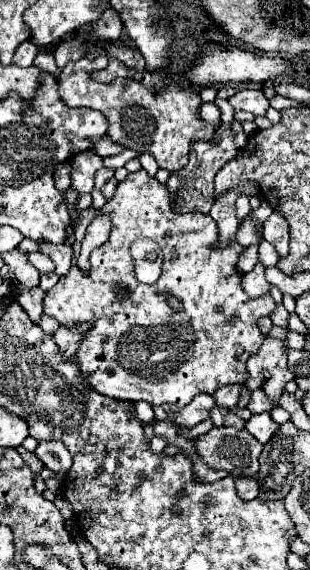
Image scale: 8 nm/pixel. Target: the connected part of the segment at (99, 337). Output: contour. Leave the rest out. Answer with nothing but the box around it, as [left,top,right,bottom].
[43,168,277,406]

